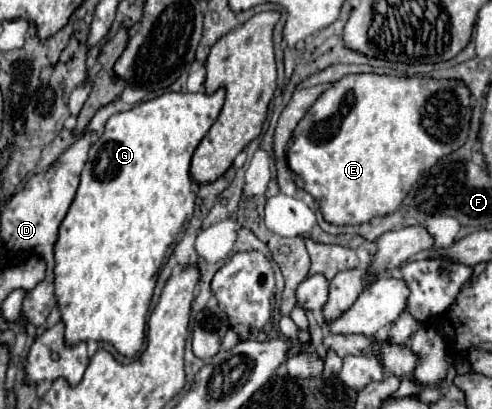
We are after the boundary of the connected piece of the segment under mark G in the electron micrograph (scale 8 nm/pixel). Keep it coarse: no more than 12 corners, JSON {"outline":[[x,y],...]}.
{"outline":[[226,91],[112,115],[54,245],[66,343],[142,349]]}

